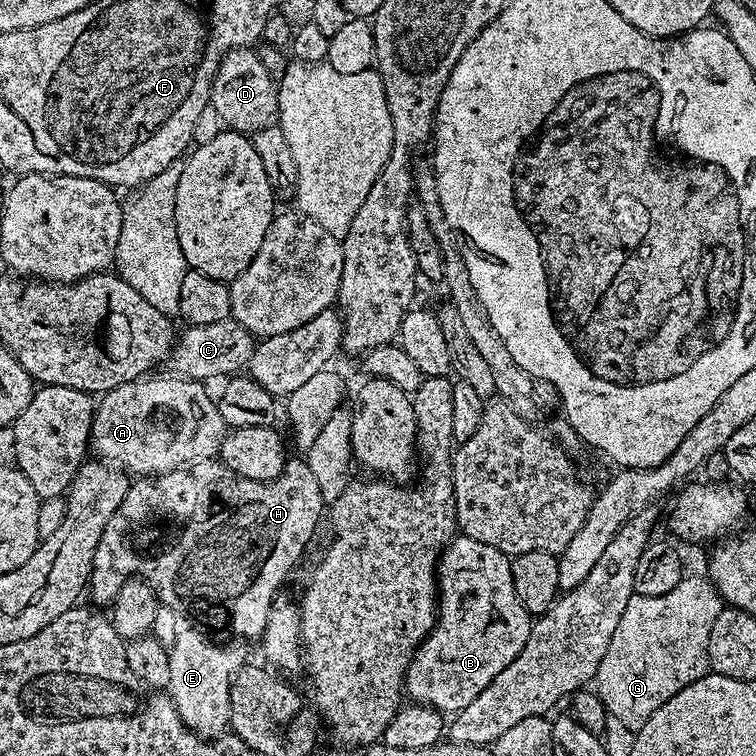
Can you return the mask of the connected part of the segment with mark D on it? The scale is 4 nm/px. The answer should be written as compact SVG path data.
M232 48L222 58L218 70L214 74L212 83L212 99L210 101L211 111L216 111L216 116L221 120L225 129L233 132L243 132L251 134L262 130L267 124L273 123L277 119L278 109L276 106L276 93L278 91L277 81L272 80L268 73L268 68L255 56L252 48Z

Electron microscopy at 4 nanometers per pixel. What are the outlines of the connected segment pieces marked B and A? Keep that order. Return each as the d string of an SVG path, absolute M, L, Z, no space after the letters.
M457 535L440 554L436 624L410 662L406 692L415 703L429 704L437 713L462 711L517 658L532 621L514 590L510 557L486 542Z
M167 374L168 376L156 376L151 378L141 378L138 380L131 380L128 384L118 386L114 390L103 393L99 397L98 403L95 405L92 413L92 437L90 439L90 448L99 459L129 473L135 474L140 478L147 478L150 476L158 476L162 472L173 472L175 468L182 468L189 464L195 464L197 460L211 460L219 457L220 443L224 440L226 425L222 414L220 413L219 403L215 399L208 397L208 392L203 383L199 380L186 380L175 374Z

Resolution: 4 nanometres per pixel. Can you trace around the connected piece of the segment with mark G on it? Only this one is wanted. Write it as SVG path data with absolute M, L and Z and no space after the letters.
M700 574L700 576L685 575L684 579L678 582L678 586L674 586L674 590L670 590L670 594L658 594L657 596L638 596L634 594L626 606L626 611L622 613L622 619L618 622L618 630L614 630L614 638L610 638L610 646L606 649L606 654L598 666L598 674L594 681L594 691L602 698L609 717L615 723L617 720L622 727L629 728L629 733L634 734L639 728L646 726L650 714L654 714L654 710L658 710L658 706L662 706L662 702L670 702L670 698L674 698L674 694L678 694L678 690L682 690L682 686L690 686L690 682L698 682L698 678L707 676L710 671L708 666L710 629L714 627L714 618L718 618L718 614L725 607L726 605L721 600L718 590L704 574Z

